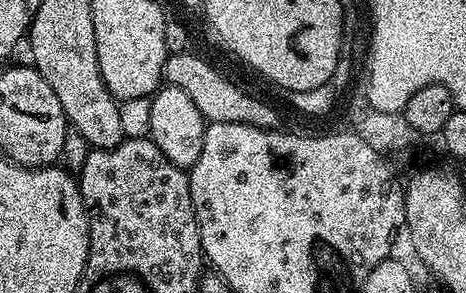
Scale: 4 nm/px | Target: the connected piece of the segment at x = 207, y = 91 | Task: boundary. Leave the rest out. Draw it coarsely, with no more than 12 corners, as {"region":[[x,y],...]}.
{"region":[[194,50],[167,55],[166,84],[207,122],[278,128],[266,100]]}

